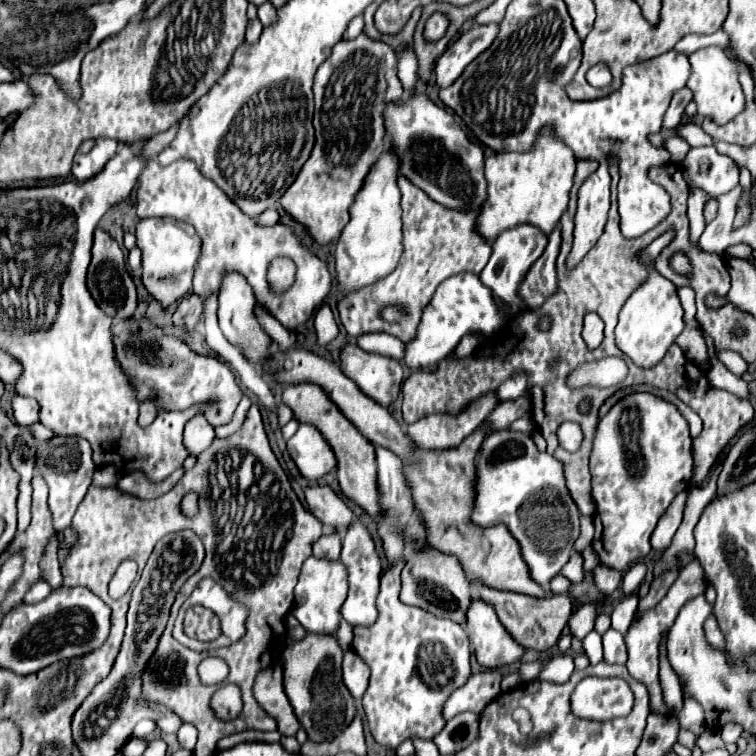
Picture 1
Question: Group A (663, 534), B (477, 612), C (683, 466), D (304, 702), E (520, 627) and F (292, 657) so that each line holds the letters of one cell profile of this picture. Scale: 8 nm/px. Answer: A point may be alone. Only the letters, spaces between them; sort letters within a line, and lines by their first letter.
A
B
C
D F
E

